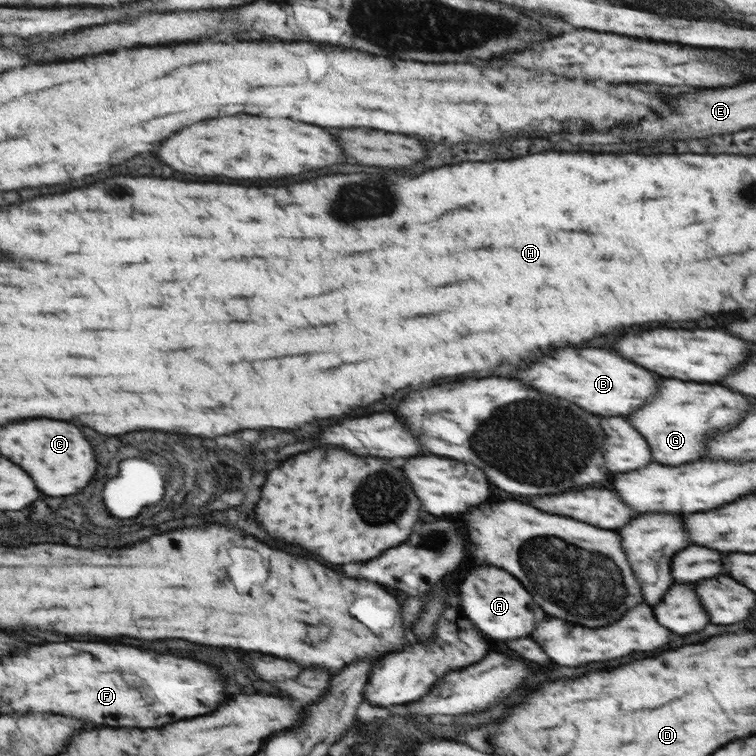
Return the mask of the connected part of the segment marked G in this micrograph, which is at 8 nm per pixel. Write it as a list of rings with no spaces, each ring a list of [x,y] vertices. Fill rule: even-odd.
[[[665,380],[665,384],[661,384],[659,396],[633,412],[629,420],[633,420],[637,432],[641,432],[645,440],[649,440],[649,446],[653,448],[653,460],[657,464],[679,466],[689,460],[701,458],[705,454],[703,446],[707,438],[711,434],[717,434],[717,430],[727,432],[729,428],[733,428],[751,410],[753,402],[753,398],[747,398],[723,386]]]

